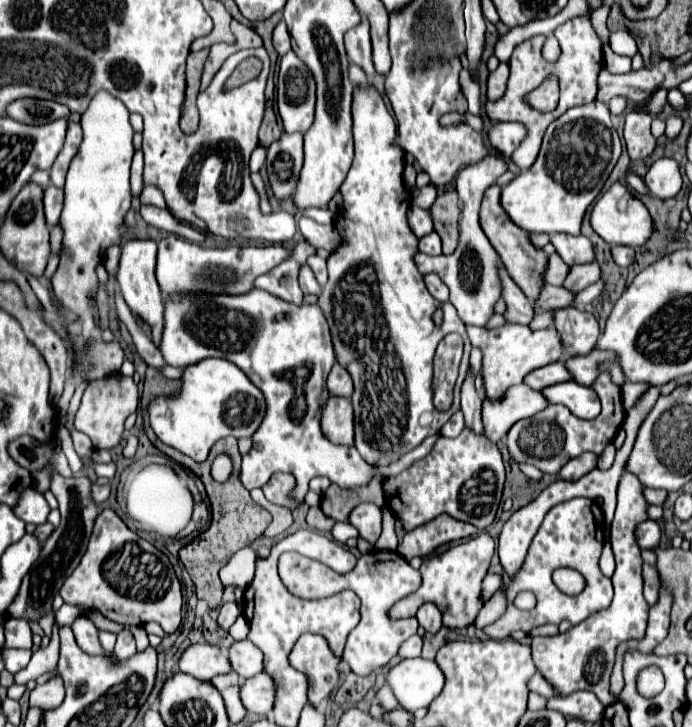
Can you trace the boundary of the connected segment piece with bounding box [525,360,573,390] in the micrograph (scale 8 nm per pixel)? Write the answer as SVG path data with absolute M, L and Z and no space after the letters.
M559 360L549 366L533 370L533 374L529 374L529 378L525 378L525 384L533 386L533 390L543 390L545 386L553 386L553 384L569 382L569 380L573 380L573 374L567 370L565 362Z

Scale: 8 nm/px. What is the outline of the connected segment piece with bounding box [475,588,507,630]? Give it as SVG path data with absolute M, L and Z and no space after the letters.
M499 588L499 590L489 598L489 602L485 602L485 606L481 608L481 612L479 612L477 620L475 620L475 626L477 626L479 630L485 628L487 624L493 624L495 620L499 620L499 618L505 614L505 610L507 610L507 598L505 598L503 594L505 594L505 590Z

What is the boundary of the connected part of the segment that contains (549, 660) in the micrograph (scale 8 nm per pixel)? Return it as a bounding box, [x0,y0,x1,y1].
[531,474,649,706]

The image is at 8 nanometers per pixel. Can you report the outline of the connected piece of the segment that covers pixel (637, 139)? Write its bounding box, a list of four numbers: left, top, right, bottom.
[625,112,655,160]

